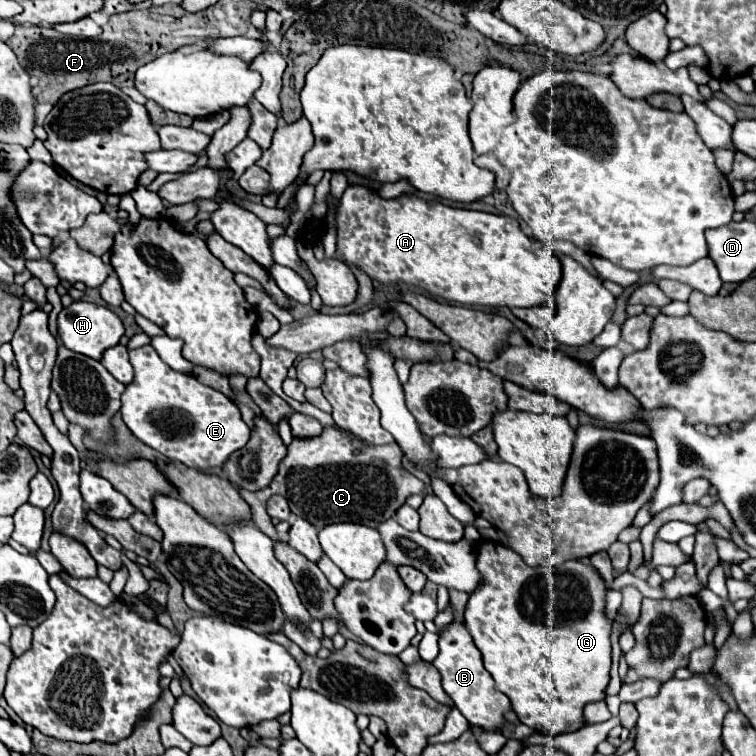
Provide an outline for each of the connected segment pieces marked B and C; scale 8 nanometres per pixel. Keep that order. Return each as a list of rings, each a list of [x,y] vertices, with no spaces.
[[[451,621],[445,629],[439,631],[439,655],[431,663],[441,673],[441,683],[447,695],[453,699],[455,707],[465,715],[471,725],[479,725],[491,731],[501,731],[505,725],[505,713],[511,711],[511,703],[505,693],[495,687],[493,677],[485,671],[483,655],[473,643],[465,621]]]
[[[323,429],[323,433],[317,437],[293,437],[277,475],[265,489],[239,489],[239,493],[251,505],[253,523],[259,529],[263,529],[263,517],[267,515],[265,503],[275,493],[283,495],[289,501],[291,511],[299,517],[305,517],[317,529],[341,521],[359,521],[363,525],[375,527],[395,515],[395,509],[405,503],[407,491],[409,495],[425,491],[425,483],[421,479],[401,469],[401,457],[403,453],[397,443],[375,447],[357,439],[349,439],[337,429]]]

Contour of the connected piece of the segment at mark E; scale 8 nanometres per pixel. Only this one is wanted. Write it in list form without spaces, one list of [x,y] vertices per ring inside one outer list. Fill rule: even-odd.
[[[143,345],[139,349],[129,351],[131,365],[135,369],[133,381],[125,387],[125,393],[121,397],[121,415],[125,425],[131,429],[131,433],[149,445],[151,449],[159,451],[171,461],[179,461],[187,467],[195,467],[199,471],[223,467],[223,463],[229,459],[231,453],[241,449],[249,441],[249,425],[241,417],[241,409],[223,393],[199,383],[193,375],[173,371],[169,365],[165,365],[157,351],[151,345]]]

